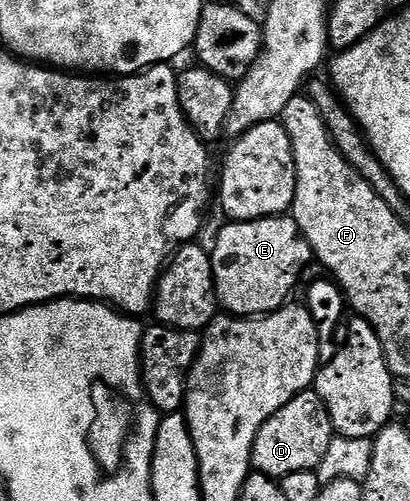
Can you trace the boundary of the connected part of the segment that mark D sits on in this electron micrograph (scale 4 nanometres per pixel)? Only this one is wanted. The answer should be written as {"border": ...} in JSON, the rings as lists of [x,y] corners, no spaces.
{"border":[[[313,390],[302,392],[284,408],[277,410],[277,414],[270,416],[265,426],[261,426],[253,442],[251,467],[254,471],[276,478],[297,474],[297,470],[316,471],[336,435],[331,415],[323,399]]]}

